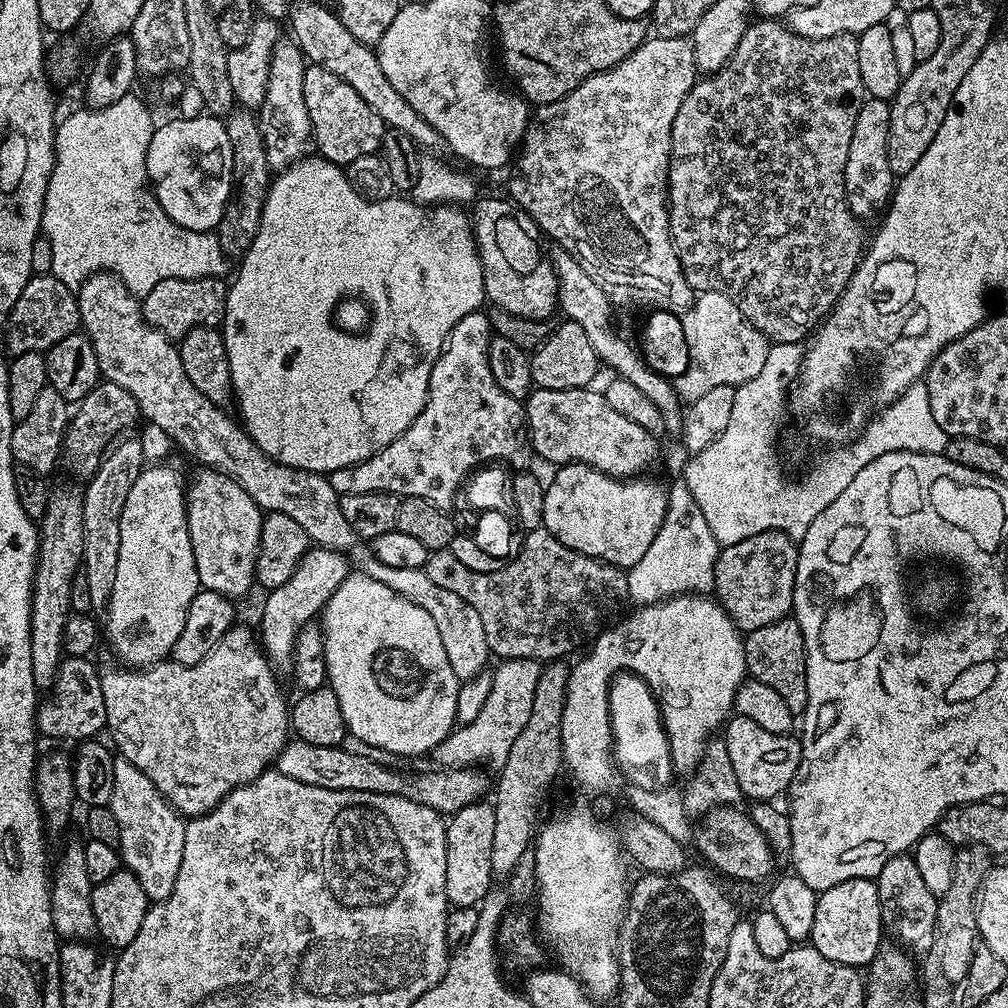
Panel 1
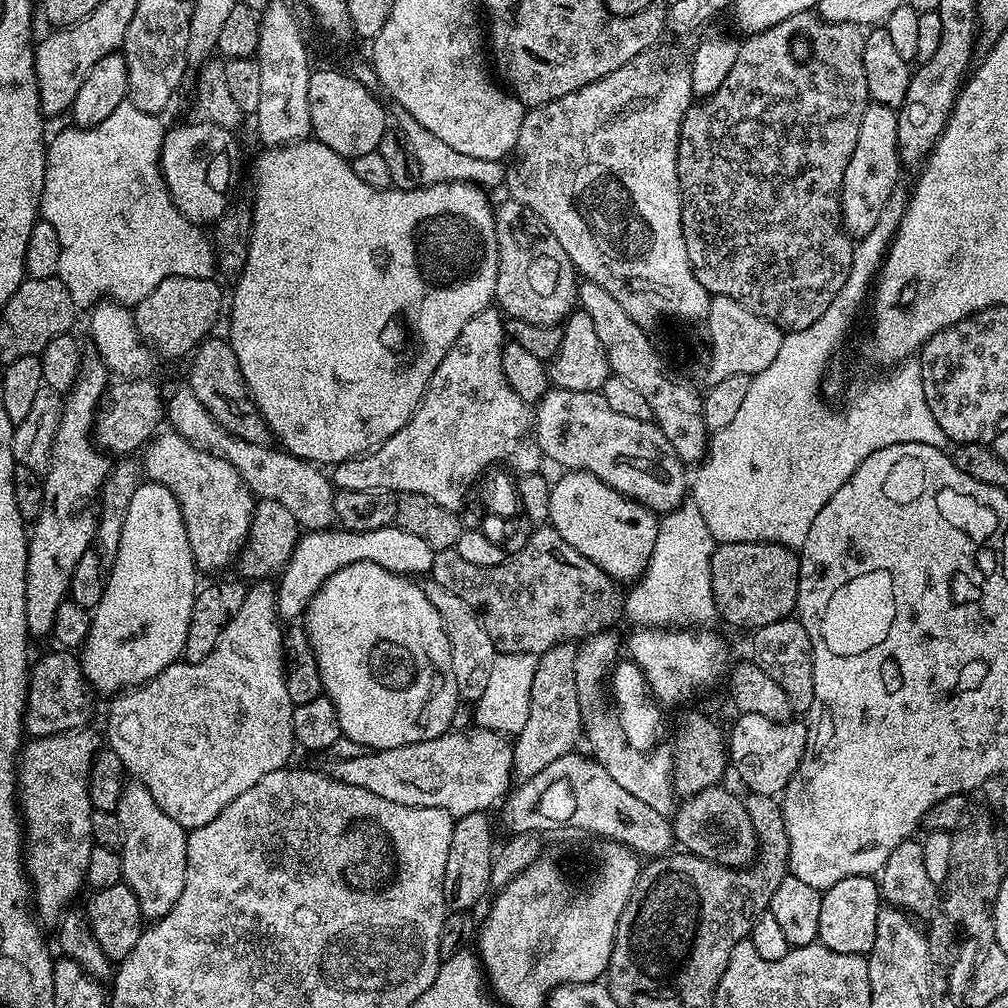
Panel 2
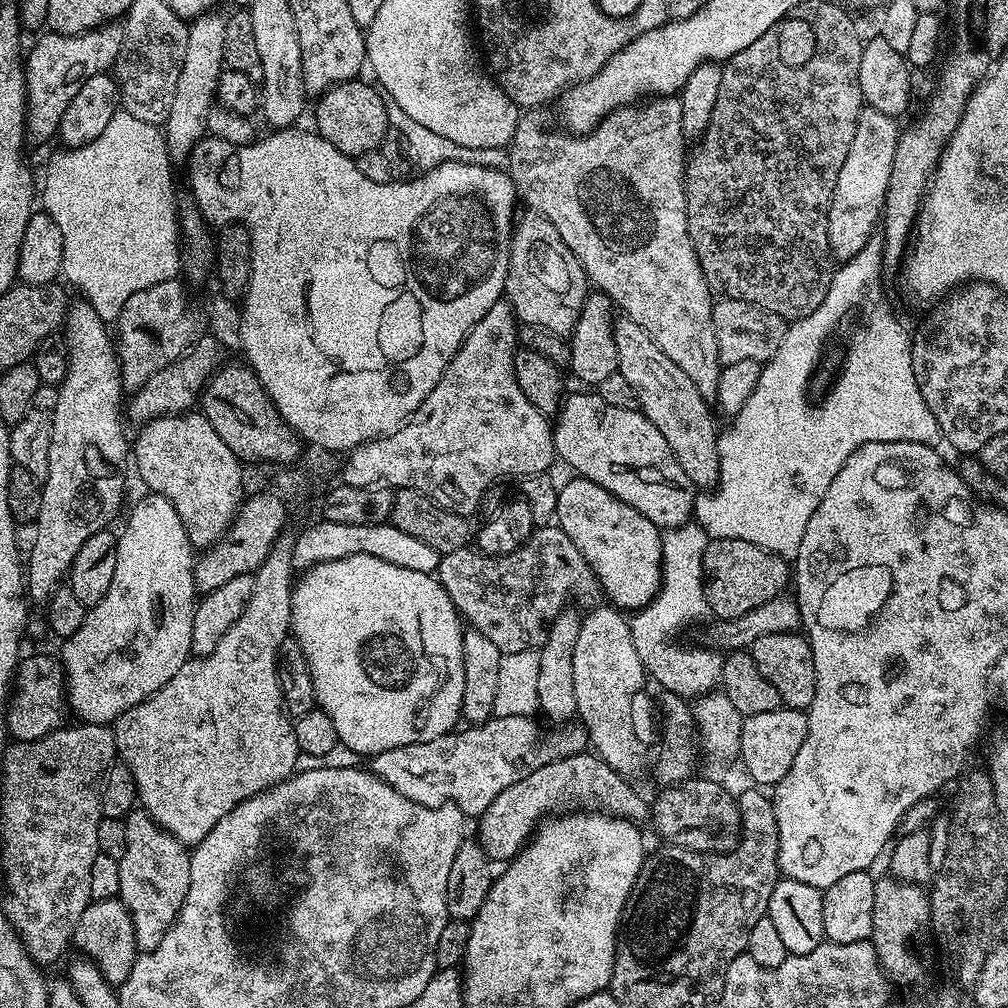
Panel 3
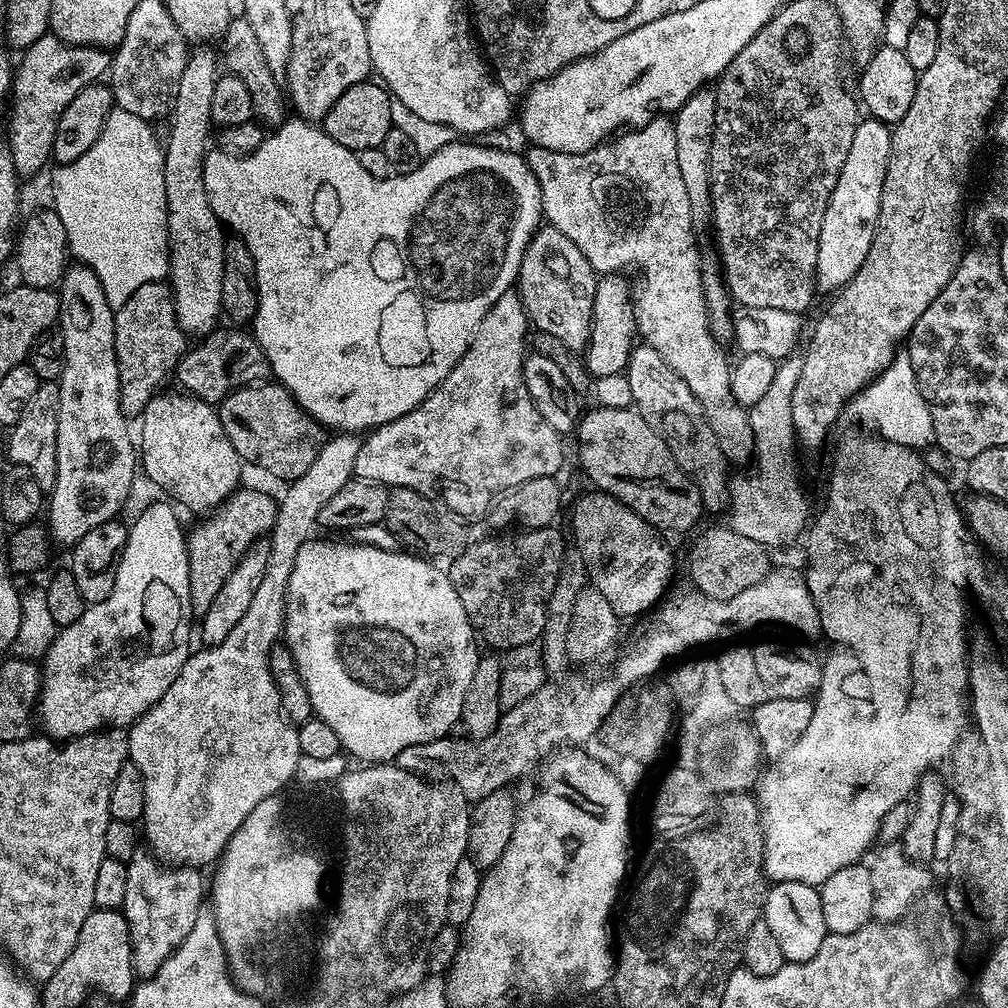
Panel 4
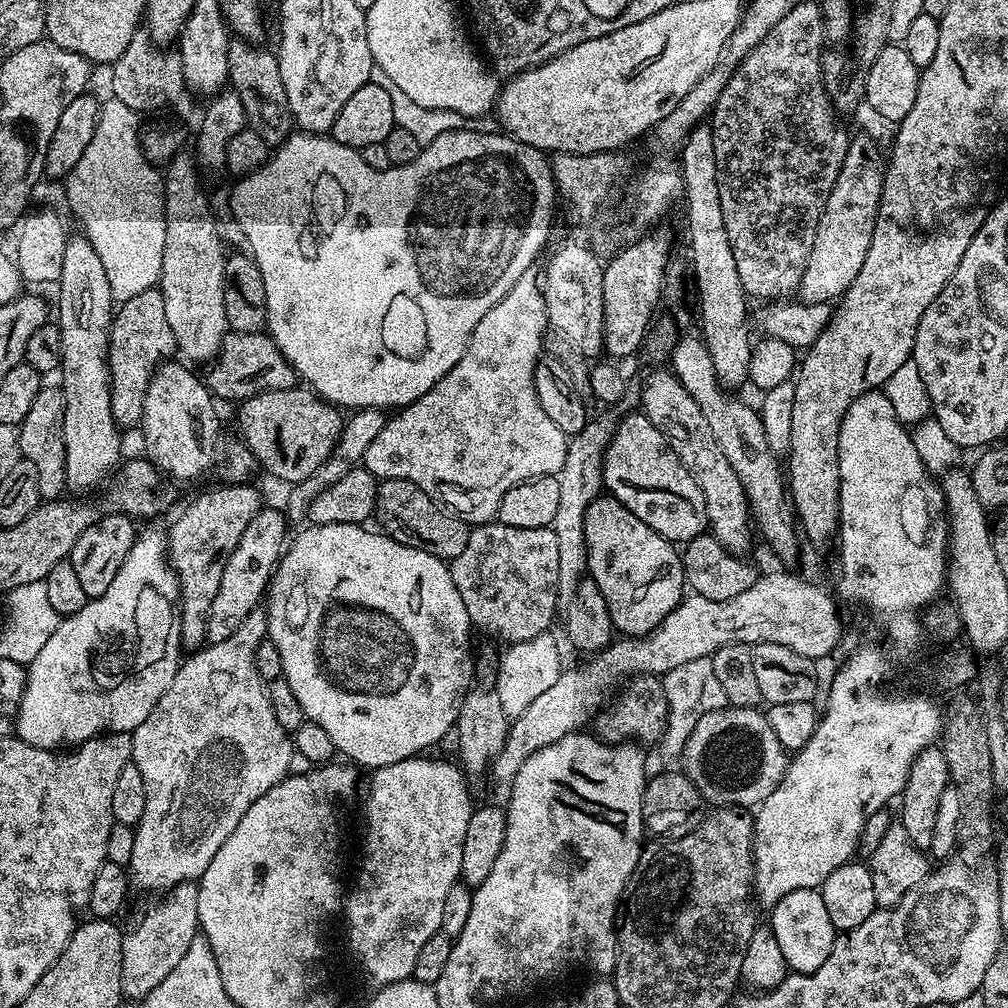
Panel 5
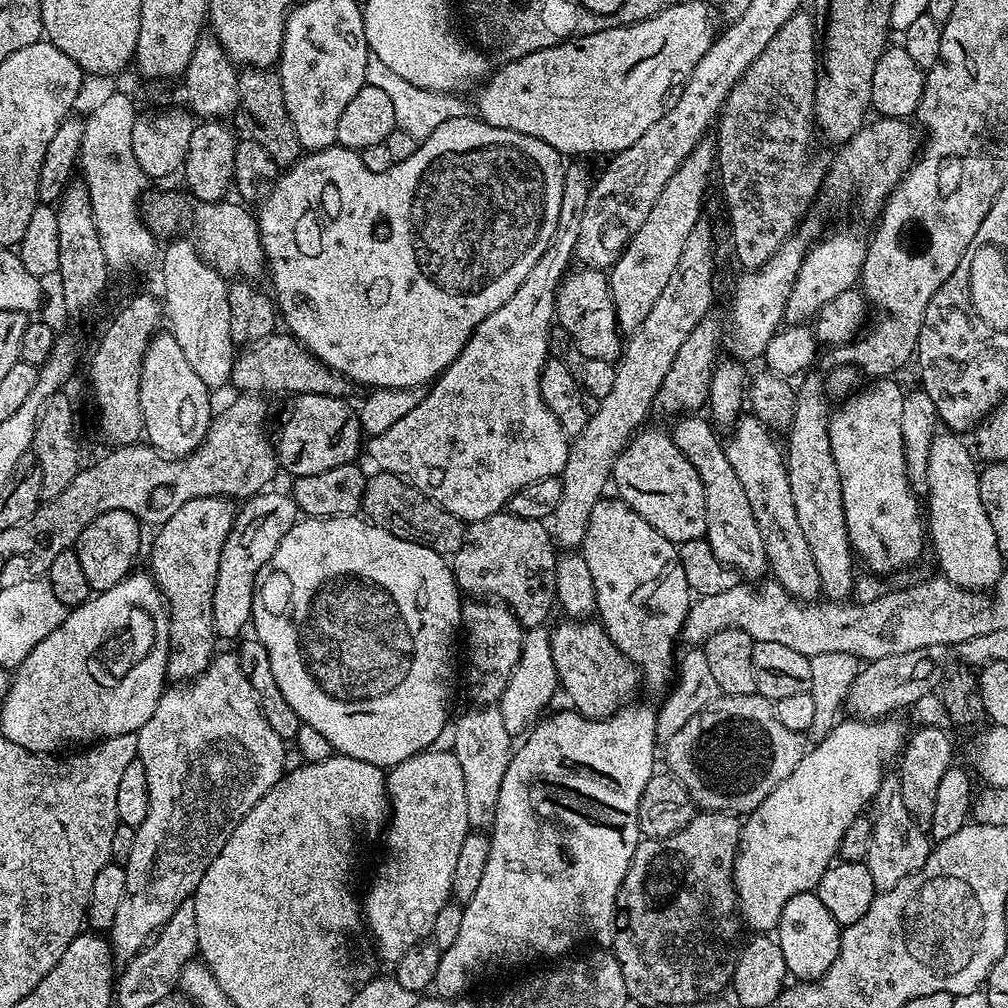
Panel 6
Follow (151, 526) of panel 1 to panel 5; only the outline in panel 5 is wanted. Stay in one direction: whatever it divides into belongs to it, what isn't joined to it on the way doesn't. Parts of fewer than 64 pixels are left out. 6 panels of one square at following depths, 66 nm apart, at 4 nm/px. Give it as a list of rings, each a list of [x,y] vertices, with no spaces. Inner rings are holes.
[[[141,527],[130,554],[126,554],[126,562],[122,562],[122,570],[118,570],[118,574],[114,574],[114,582],[110,582],[106,594],[91,597],[88,604],[82,606],[82,610],[78,610],[78,614],[63,617],[58,630],[54,630],[54,634],[50,634],[50,638],[46,638],[46,646],[42,646],[42,650],[38,650],[38,658],[34,658],[32,663],[27,665],[28,681],[22,694],[20,709],[16,715],[15,735],[35,748],[64,750],[69,746],[86,742],[95,736],[103,736],[106,732],[131,734],[135,728],[142,726],[142,722],[146,722],[146,718],[150,718],[154,706],[158,706],[162,694],[166,694],[170,682],[174,682],[174,674],[180,669],[182,663],[180,652],[182,653],[180,643],[180,583],[176,577],[176,571],[168,563],[166,532],[163,527]]]

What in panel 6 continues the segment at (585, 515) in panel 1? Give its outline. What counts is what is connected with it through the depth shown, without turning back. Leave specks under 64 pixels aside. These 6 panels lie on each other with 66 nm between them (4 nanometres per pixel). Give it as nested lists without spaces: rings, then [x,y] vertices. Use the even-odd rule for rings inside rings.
[[[605,498],[598,501],[594,506],[594,510],[590,513],[590,522],[586,526],[586,538],[582,545],[582,555],[587,566],[590,568],[591,577],[593,578],[594,590],[596,591],[596,606],[594,612],[600,624],[602,624],[605,631],[608,632],[617,650],[639,668],[643,683],[647,686],[649,684],[652,688],[662,687],[664,679],[666,679],[668,675],[670,675],[670,677],[673,675],[672,651],[676,648],[676,639],[678,641],[681,639],[684,623],[688,617],[690,607],[690,589],[686,582],[686,573],[682,570],[679,547],[673,544],[672,541],[666,539],[662,534],[658,534],[658,530],[654,530],[654,526],[650,526],[650,522],[646,522],[646,518],[642,518],[637,514],[624,500],[619,498]]]

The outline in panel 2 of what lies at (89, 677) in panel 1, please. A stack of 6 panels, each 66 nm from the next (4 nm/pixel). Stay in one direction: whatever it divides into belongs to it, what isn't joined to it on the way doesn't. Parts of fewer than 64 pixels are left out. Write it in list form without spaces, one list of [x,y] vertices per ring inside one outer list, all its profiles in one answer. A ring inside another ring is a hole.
[[[71,651],[48,652],[30,668],[28,702],[24,705],[24,731],[29,737],[66,734],[89,727],[94,693],[82,674],[80,661]]]

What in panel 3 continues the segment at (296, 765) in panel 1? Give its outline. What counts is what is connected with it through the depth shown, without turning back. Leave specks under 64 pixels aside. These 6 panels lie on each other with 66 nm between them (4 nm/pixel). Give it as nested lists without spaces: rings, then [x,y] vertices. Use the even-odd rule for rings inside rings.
[[[519,714],[509,716],[493,715],[483,724],[473,724],[461,727],[442,734],[438,738],[430,738],[430,742],[418,742],[410,746],[394,746],[394,750],[382,750],[377,756],[371,757],[370,771],[382,782],[386,782],[398,794],[410,798],[410,802],[418,802],[422,806],[436,808],[442,803],[453,804],[463,810],[465,817],[478,818],[506,790],[506,786],[514,786],[525,774],[542,764],[548,764],[552,760],[561,760],[564,756],[572,756],[581,751],[586,744],[586,735],[583,727],[568,729],[564,726],[561,732],[552,732],[540,748],[536,743],[540,740],[540,728],[530,718],[531,715]]]

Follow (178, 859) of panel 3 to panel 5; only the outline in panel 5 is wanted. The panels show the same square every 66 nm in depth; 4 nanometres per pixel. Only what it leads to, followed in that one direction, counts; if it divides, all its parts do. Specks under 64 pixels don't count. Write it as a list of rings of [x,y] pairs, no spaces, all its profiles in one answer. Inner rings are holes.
[[[195,883],[179,884],[167,894],[161,895],[153,908],[144,912],[144,917],[124,932],[122,942],[122,990],[130,1001],[143,1001],[154,986],[166,982],[166,974],[178,966],[190,942],[198,935],[198,888]]]

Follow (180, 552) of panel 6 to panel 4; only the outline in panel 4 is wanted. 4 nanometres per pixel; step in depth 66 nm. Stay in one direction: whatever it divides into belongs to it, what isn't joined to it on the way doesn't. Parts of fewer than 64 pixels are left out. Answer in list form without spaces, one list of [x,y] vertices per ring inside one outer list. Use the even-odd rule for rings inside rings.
[[[241,486],[225,497],[193,532],[186,536],[188,554],[190,602],[192,611],[197,617],[206,614],[218,594],[222,590],[222,582],[230,578],[234,566],[245,556],[248,549],[261,538],[267,537],[276,521],[277,501],[272,500],[268,492],[260,488]]]

